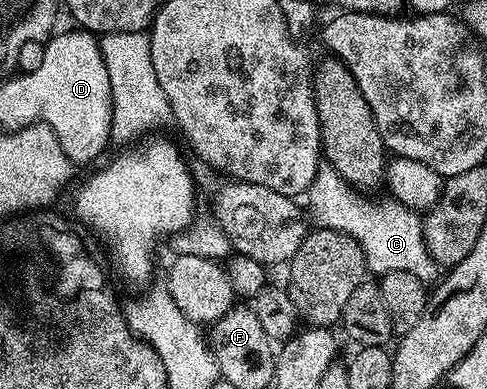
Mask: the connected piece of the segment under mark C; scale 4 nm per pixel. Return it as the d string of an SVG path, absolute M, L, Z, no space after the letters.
M321 165L316 170L314 181L308 186L306 192L307 199L308 207L306 203L306 211L310 216L311 222L317 228L338 230L352 237L361 246L362 253L365 257L365 265L372 275L374 273L373 276L379 277L386 273L394 273L395 271L414 273L414 277L421 279L425 285L431 284L437 278L436 271L438 272L438 264L428 256L421 216L406 205L402 205L399 201L391 197L384 197L381 203L371 203L368 200L371 198L357 193L333 167L327 165Z

